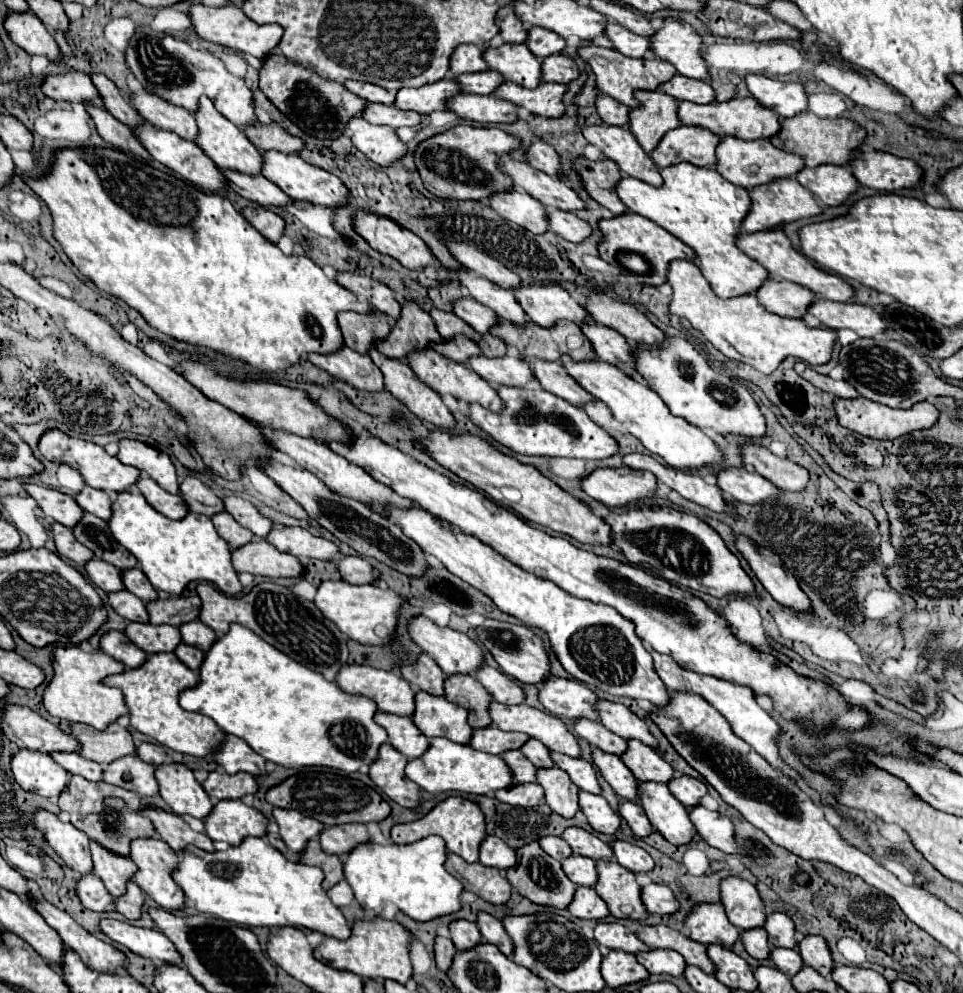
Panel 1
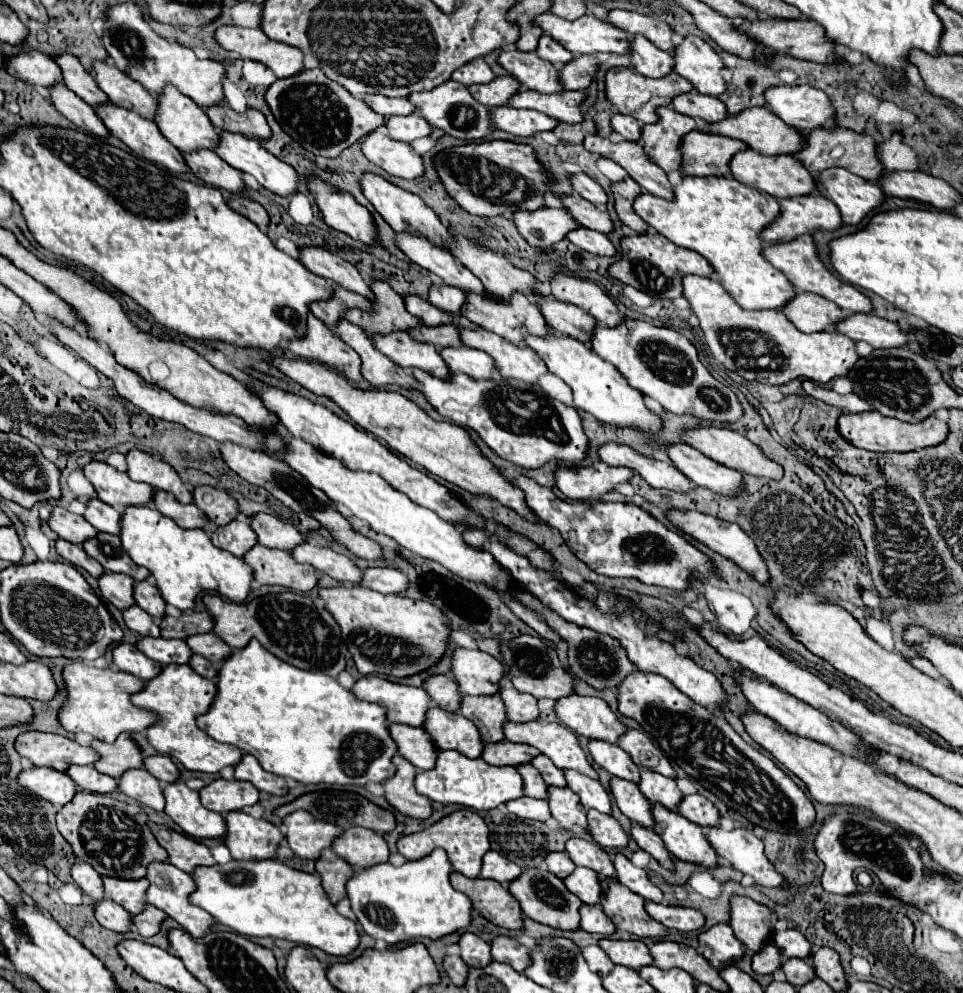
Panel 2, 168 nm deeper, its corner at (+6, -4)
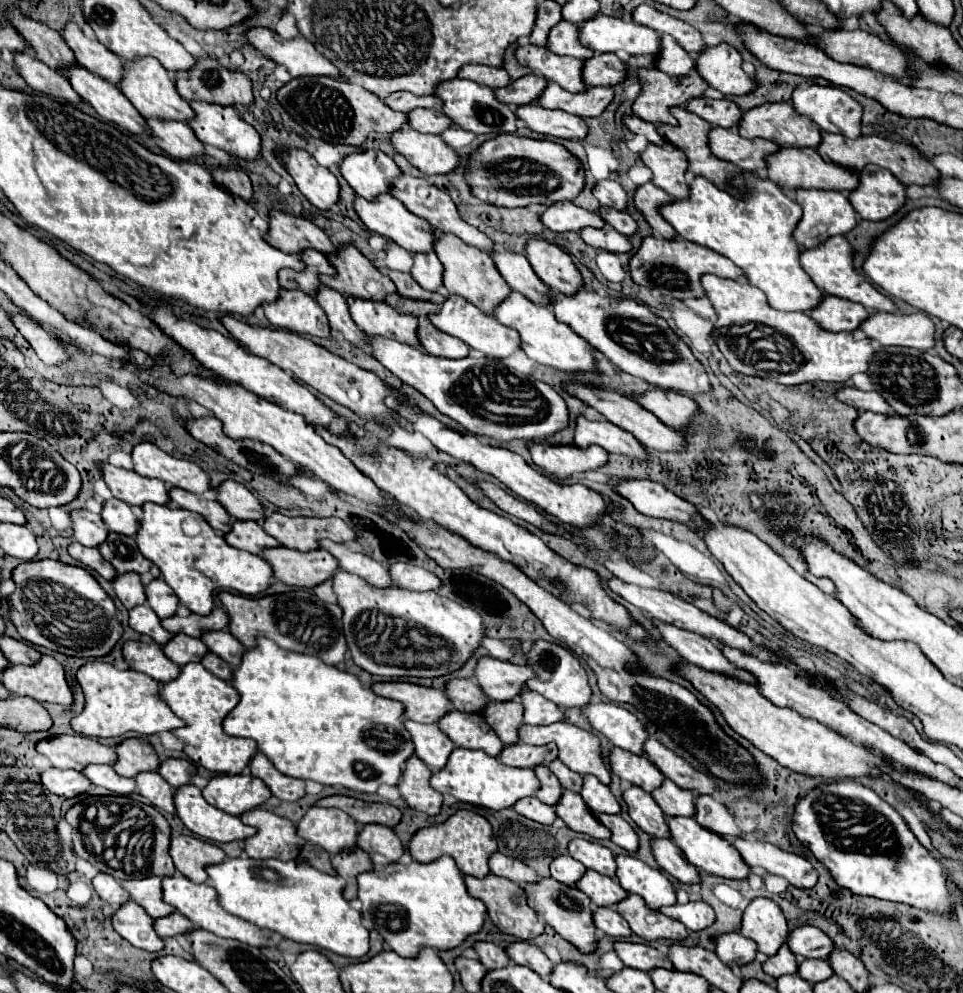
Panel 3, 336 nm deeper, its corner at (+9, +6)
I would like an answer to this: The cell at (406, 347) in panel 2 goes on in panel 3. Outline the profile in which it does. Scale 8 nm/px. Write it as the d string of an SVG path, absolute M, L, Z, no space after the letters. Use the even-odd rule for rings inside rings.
M347 297L347 303L349 303L349 313L355 325L363 333L419 345L417 343L417 317L409 313L399 313L393 307L389 307L385 301Z

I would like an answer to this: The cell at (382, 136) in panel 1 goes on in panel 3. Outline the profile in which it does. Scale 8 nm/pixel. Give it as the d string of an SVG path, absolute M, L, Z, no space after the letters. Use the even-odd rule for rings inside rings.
M411 127L391 135L393 147L421 173L447 175L459 167L459 155L437 135L425 135Z

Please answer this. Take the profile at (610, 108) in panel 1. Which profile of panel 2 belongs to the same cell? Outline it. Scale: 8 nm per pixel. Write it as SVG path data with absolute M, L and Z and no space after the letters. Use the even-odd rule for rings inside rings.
M614 113L612 119L610 119L610 127L612 127L612 131L616 131L618 135L622 135L622 139L628 139L628 141L638 141L638 139L640 139L642 125L640 125L640 121L636 121L636 119L630 117L630 115Z

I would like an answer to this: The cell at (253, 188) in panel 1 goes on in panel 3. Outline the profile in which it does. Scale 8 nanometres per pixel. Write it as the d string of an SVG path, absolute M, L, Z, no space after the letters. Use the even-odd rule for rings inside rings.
M147 119L151 129L151 139L171 157L175 159L195 159L203 155L201 141L193 135L193 131L181 121L165 121L165 119Z

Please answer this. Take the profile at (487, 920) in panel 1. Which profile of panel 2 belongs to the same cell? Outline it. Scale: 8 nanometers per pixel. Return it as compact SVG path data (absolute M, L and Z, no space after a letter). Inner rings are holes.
M498 935L496 939L492 939L492 959L500 963L508 963L520 973L530 965L528 949L520 945L514 937L506 937L506 935Z

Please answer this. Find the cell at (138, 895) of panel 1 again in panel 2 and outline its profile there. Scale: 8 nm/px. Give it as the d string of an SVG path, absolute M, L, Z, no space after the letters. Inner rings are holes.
M144 905L142 913L132 917L132 923L136 925L136 929L142 937L152 937L158 933L158 927L164 917L166 917L166 913L162 913L160 909L156 909L152 905Z

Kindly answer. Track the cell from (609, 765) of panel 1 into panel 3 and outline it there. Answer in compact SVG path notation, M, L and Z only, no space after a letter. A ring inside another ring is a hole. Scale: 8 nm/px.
M629 787L623 797L625 797L625 803L629 807L631 819L647 835L657 837L657 839L669 839L671 837L665 815L663 815L661 807L657 805L657 801L649 793L641 791L639 787Z

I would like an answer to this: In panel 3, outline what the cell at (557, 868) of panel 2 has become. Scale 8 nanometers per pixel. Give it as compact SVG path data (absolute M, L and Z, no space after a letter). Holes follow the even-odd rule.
M563 855L561 859L555 859L551 863L551 877L567 887L575 887L577 881L585 875L585 871L587 869L569 855Z

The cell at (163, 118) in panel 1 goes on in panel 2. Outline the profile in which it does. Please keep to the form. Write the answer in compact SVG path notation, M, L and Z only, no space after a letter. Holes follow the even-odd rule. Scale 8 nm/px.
M94 63L96 83L118 107L130 109L144 119L154 119L158 109L158 97L148 93L140 83L132 81L128 75L120 73L112 63Z

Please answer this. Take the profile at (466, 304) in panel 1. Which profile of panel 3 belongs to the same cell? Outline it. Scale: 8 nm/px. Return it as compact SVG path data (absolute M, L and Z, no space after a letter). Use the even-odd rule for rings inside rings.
M435 251L415 253L415 255L413 255L411 277L413 277L425 291L437 291L437 287L441 285L441 275L443 275L443 267L441 267L441 261L437 259Z

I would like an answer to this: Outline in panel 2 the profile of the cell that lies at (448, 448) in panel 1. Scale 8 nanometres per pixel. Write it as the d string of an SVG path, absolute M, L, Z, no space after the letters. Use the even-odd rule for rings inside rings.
M274 359L274 365L278 365L282 373L286 373L290 379L300 383L308 391L312 391L316 395L330 397L336 405L340 405L348 413L348 417L356 425L360 425L368 433L374 433L378 439L384 439L394 451L398 451L412 463L424 467L432 475L442 477L442 479L470 491L472 495L488 495L492 499L498 499L498 503L516 511L520 517L524 517L532 523L540 521L540 519L536 519L536 513L532 513L532 509L528 509L528 505L524 501L524 491L520 487L516 487L496 465L492 465L492 461L480 451L480 447L476 445L476 441L470 437L470 433L464 427L446 423L446 421L438 423L438 421L430 419L416 403L408 401L400 393L384 391L384 389L378 389L378 391L356 389L356 387L352 387L352 383L348 383L346 377L342 377L336 371L332 371L324 365L318 365L314 361Z

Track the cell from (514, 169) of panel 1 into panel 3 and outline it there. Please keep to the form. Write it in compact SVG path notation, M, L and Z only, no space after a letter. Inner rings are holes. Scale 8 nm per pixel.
M601 209L599 215L605 217L607 223L613 229L617 229L619 233L623 233L625 237L631 237L637 231L637 221L629 213L621 213L621 211L613 211L613 209L609 209L609 213L605 213L605 209Z

